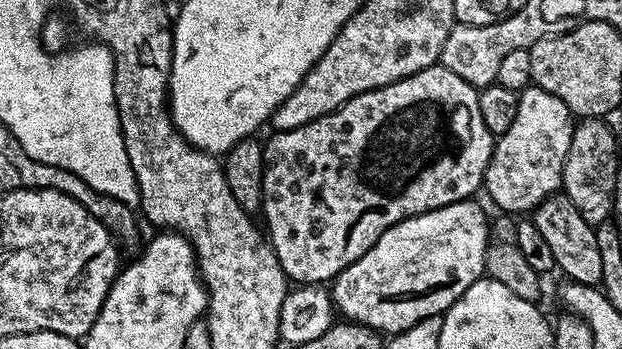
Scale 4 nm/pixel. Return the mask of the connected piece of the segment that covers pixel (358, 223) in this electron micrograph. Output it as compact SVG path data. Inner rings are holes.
M439 62L408 78L392 82L388 86L368 90L364 94L344 102L344 106L340 106L336 111L324 114L304 126L296 126L296 130L274 132L271 140L267 139L264 144L264 194L260 214L266 218L264 228L268 233L270 247L273 248L287 281L298 286L325 285L327 282L333 281L335 276L339 276L349 264L359 260L377 242L380 234L384 234L384 230L388 230L396 222L431 212L440 206L448 206L452 202L471 199L475 195L474 191L477 188L479 191L483 187L496 139L488 130L488 126L484 124L478 94L479 89L464 82L464 78L460 78L460 74L452 74L452 70L448 70Z

